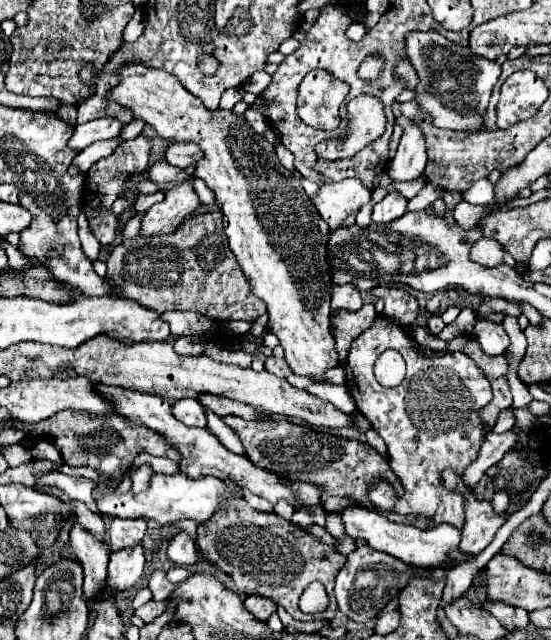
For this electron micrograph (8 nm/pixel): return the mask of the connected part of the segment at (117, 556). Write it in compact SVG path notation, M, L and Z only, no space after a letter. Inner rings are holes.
M133 545L113 551L109 557L109 591L117 593L135 585L145 567L145 547Z

